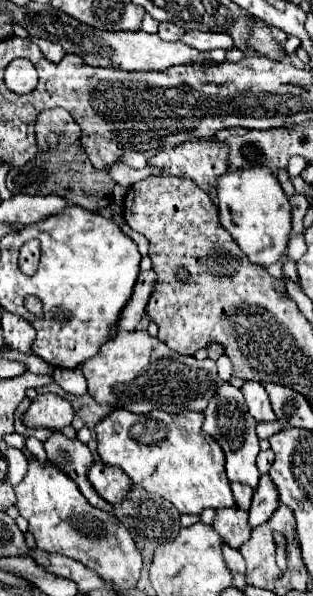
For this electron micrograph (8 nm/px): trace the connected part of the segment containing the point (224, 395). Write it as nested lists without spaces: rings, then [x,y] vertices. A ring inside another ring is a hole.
[[[225,382],[217,394],[211,398],[209,406],[205,408],[203,412],[205,416],[205,422],[203,422],[203,430],[215,438],[219,442],[219,446],[223,448],[223,454],[225,454],[225,470],[227,470],[227,478],[231,482],[243,482],[243,484],[249,484],[253,488],[257,488],[259,484],[259,470],[255,466],[255,458],[257,454],[261,452],[259,448],[259,438],[255,434],[255,418],[251,418],[249,410],[247,410],[247,404],[245,404],[245,398],[241,394],[239,388],[231,386],[229,382]]]

